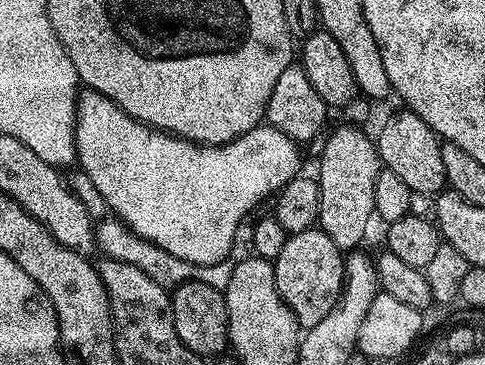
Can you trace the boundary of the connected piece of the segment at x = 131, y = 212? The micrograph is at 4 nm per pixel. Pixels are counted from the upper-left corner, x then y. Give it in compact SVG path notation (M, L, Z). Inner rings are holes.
M87 88L79 91L76 99L76 162L83 174L88 176L94 187L105 198L107 209L121 222L125 222L129 229L139 238L152 242L158 248L170 252L170 256L181 258L185 264L193 266L216 266L219 262L225 261L232 250L232 241L240 230L240 221L259 204L263 198L271 199L276 191L281 190L291 178L297 177L300 170L301 147L282 132L278 132L273 126L261 124L250 132L238 136L232 142L221 146L201 146L199 142L189 142L187 138L180 138L177 134L170 134L166 130L158 130L148 125L147 122L139 122L134 116L130 116L114 100L102 96L97 90Z

